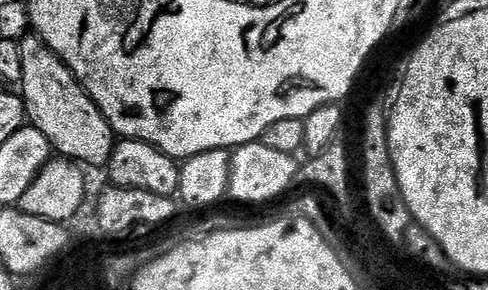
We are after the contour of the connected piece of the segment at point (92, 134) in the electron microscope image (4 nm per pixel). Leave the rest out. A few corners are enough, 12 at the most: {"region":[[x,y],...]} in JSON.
{"region":[[29,34],[18,88],[61,157],[103,169],[114,133],[74,73]]}

